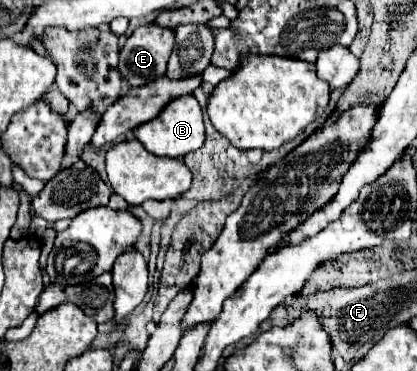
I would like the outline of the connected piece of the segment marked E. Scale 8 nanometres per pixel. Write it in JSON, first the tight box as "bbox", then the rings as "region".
{"bbox":[120,23,174,87],"region":[[[156,23],[138,27],[120,51],[120,75],[132,85],[140,87],[166,73],[168,55],[174,47],[170,29]]]}

